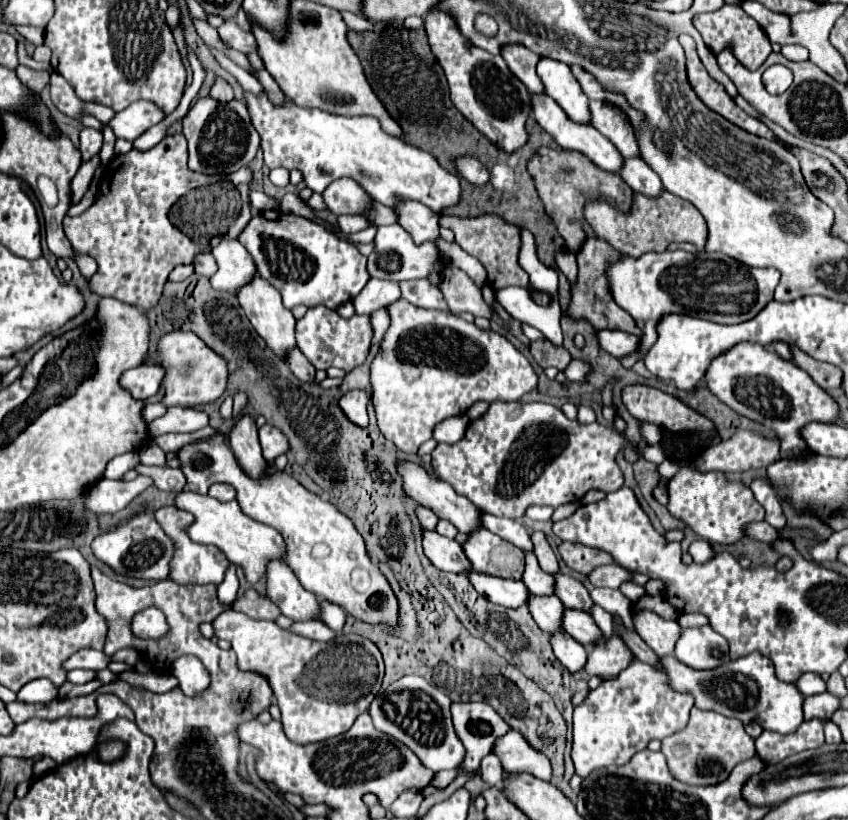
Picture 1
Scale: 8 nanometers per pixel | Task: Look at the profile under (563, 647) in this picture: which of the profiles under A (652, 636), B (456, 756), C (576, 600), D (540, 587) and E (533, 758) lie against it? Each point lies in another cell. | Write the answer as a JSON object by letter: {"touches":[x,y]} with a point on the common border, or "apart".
{"A":"apart","B":"apart","C":"apart","D":"apart","E":"apart"}

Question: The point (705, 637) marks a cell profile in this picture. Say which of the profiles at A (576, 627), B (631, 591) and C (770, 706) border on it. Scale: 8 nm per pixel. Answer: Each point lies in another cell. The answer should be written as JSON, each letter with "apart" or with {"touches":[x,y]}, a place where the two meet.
{"A":"apart","B":"apart","C":{"touches":[696,668]}}

